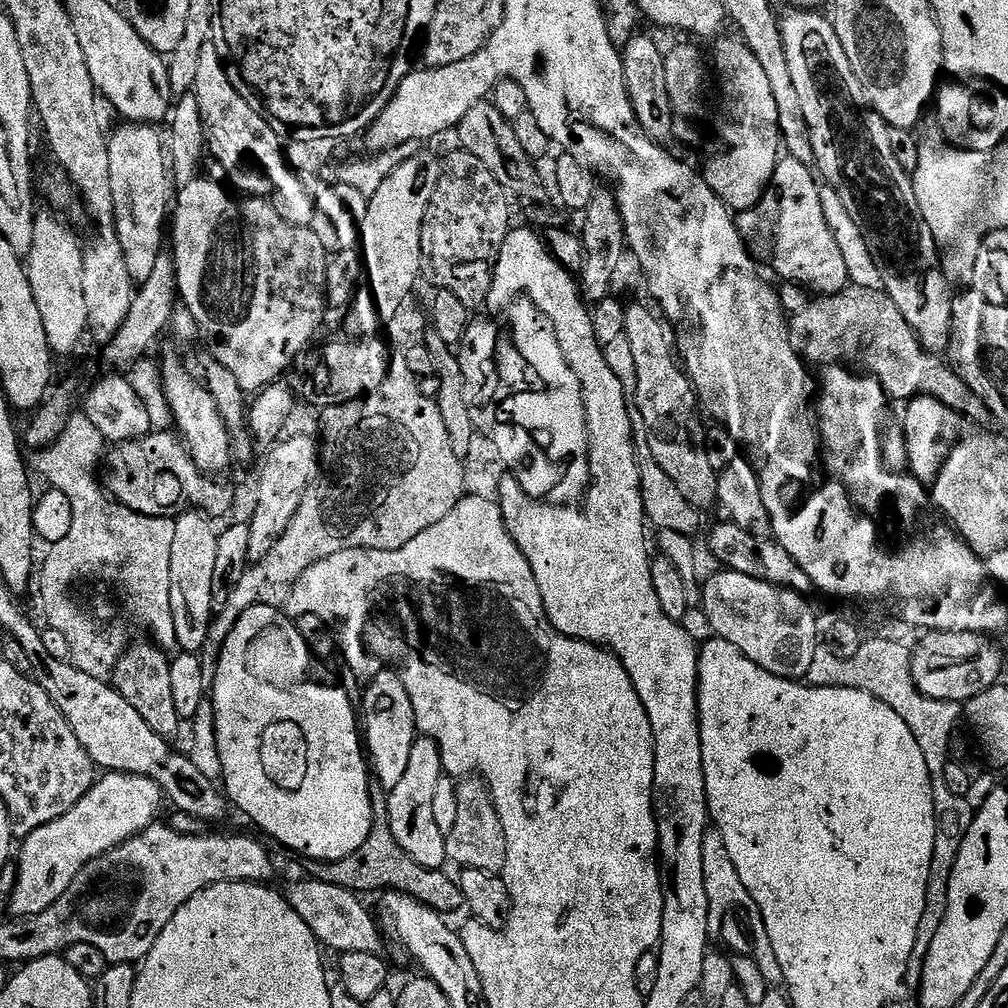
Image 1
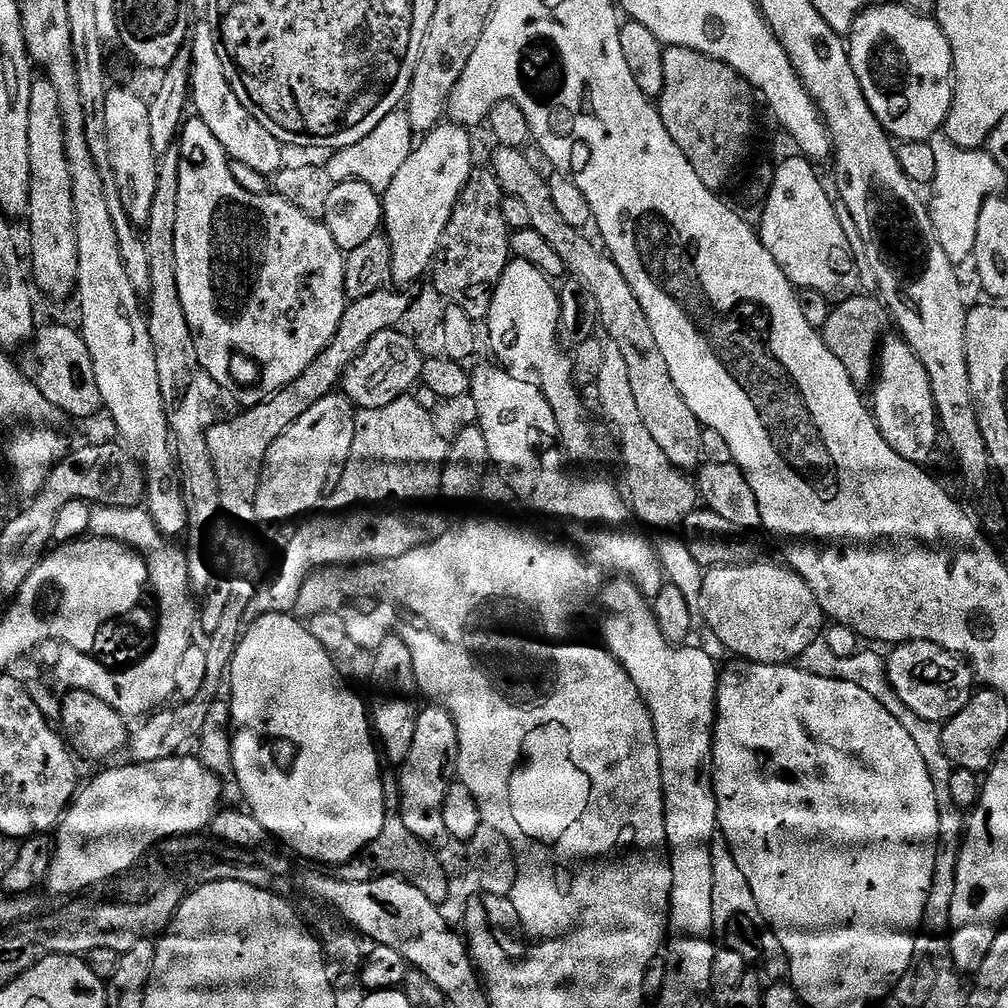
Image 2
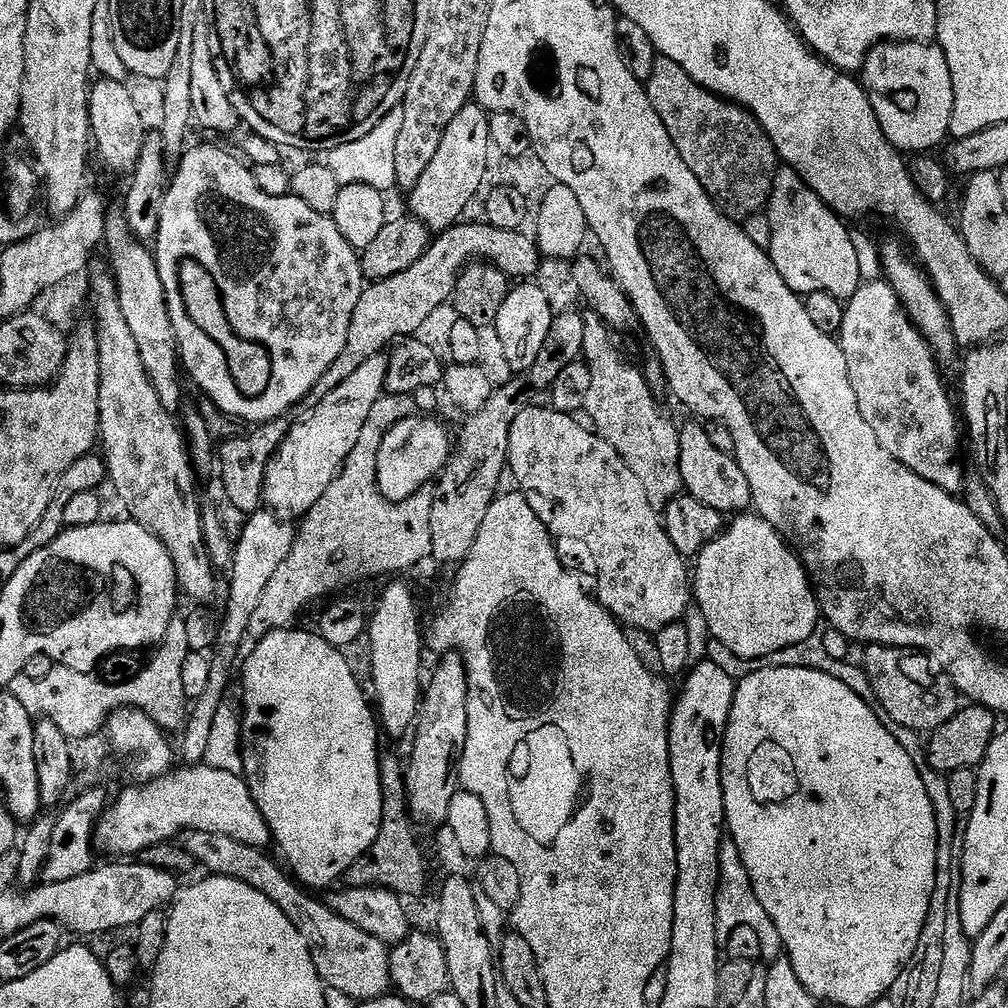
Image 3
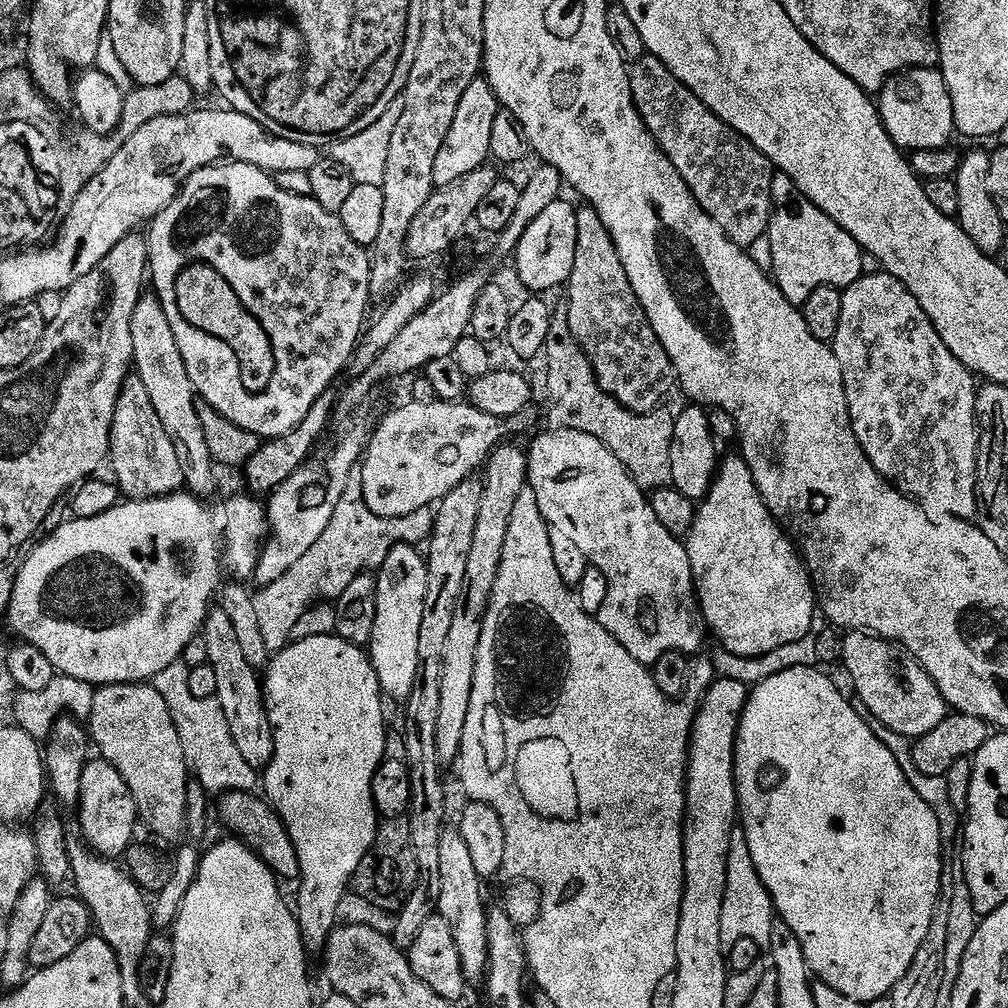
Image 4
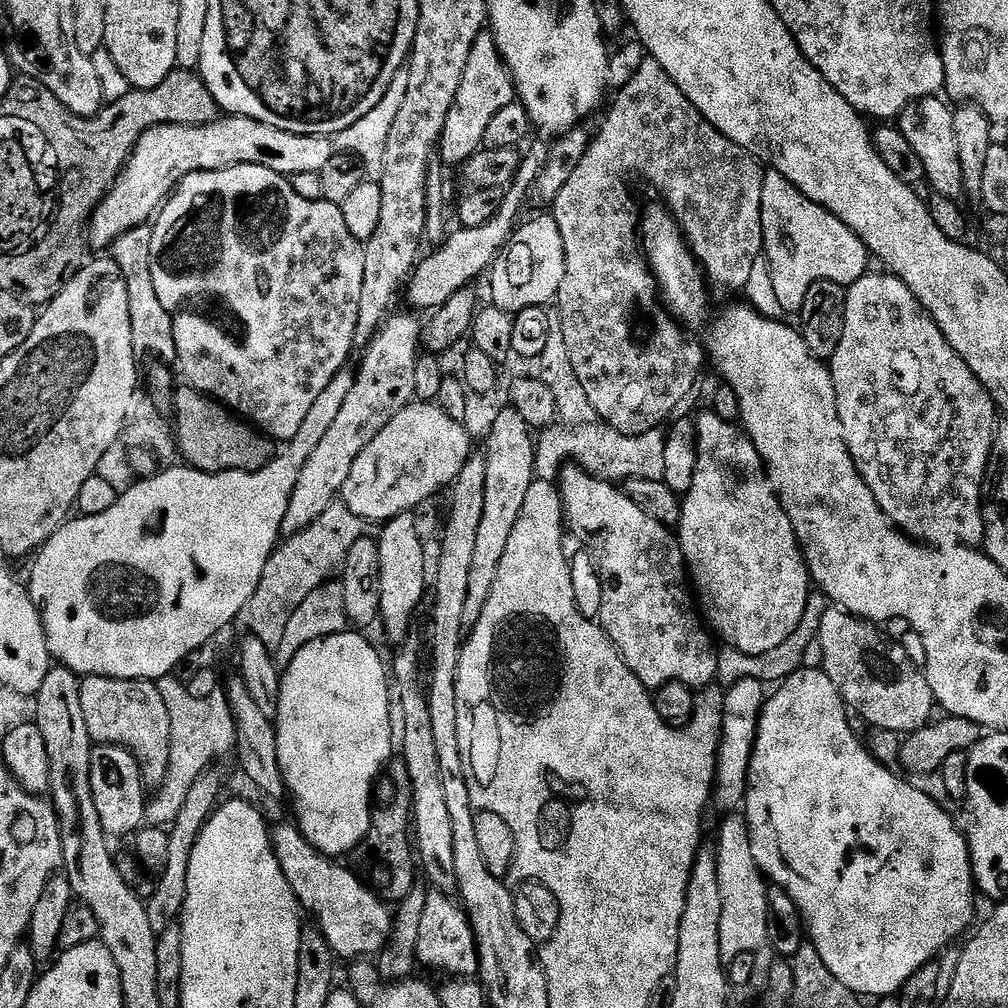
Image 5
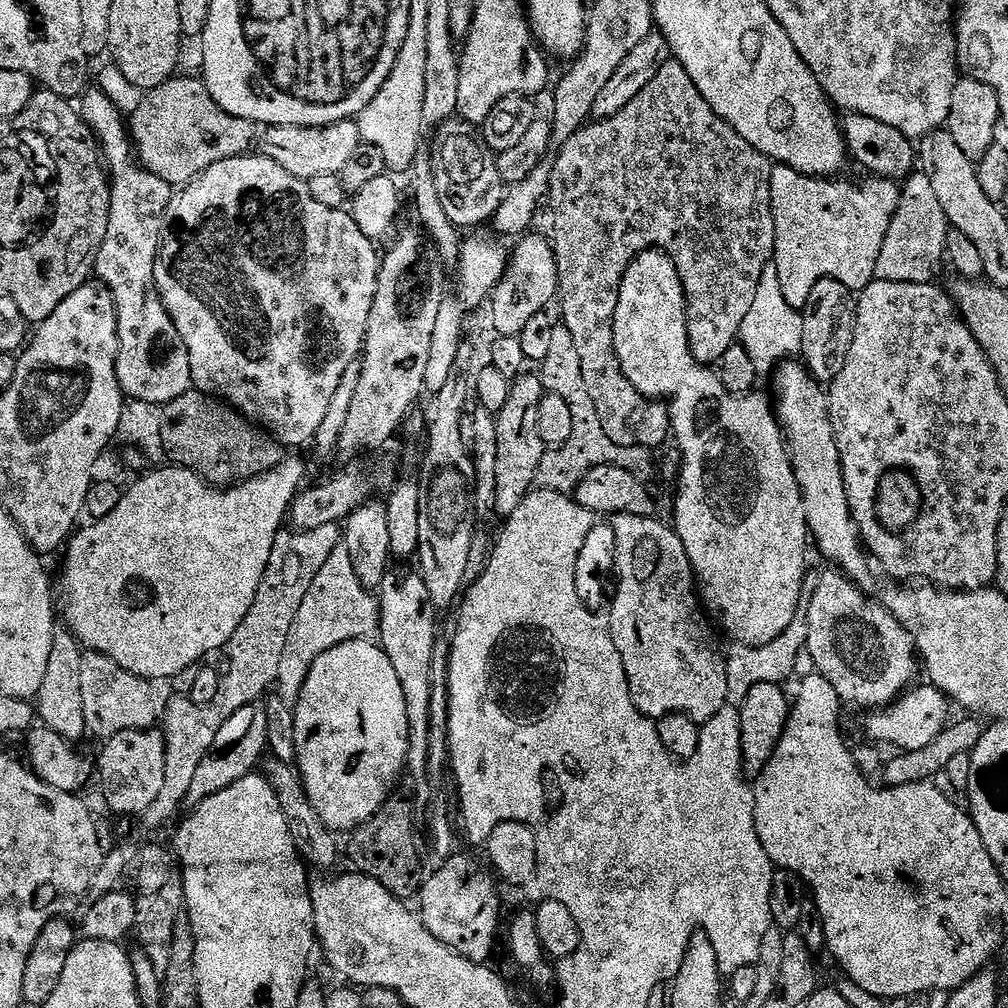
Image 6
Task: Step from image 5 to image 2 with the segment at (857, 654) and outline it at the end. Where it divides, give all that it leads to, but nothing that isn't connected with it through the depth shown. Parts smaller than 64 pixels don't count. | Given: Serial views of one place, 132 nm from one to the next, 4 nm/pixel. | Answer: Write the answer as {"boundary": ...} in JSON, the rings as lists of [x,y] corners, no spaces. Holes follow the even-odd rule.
{"boundary":[[[925,640],[897,644],[889,652],[892,653],[887,653],[886,663],[890,686],[894,694],[898,694],[898,698],[902,698],[902,702],[906,702],[914,714],[918,714],[918,718],[943,725],[945,720],[954,718],[954,714],[958,714],[958,710],[972,700],[974,677],[967,659]]]}

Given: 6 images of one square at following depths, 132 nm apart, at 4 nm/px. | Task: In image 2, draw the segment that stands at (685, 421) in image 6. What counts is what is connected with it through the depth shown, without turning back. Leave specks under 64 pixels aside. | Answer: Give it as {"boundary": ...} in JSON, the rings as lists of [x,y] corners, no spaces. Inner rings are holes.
{"boundary":[[[753,562],[743,564],[742,566],[734,566],[733,568],[710,568],[703,573],[704,581],[700,584],[700,604],[698,600],[698,612],[704,615],[707,631],[718,634],[718,638],[723,642],[725,649],[733,657],[752,660],[756,664],[792,664],[799,661],[802,650],[806,650],[806,646],[810,646],[816,640],[821,639],[822,633],[826,628],[826,617],[824,611],[818,606],[818,598],[814,598],[814,590],[810,590],[810,586],[806,586],[806,582],[793,572],[791,568],[780,564],[760,564],[761,562]]]}

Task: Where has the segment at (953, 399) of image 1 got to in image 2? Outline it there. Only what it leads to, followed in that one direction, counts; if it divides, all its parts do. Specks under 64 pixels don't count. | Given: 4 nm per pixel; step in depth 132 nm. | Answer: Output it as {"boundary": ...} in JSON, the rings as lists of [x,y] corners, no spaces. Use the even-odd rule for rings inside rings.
{"boundary":[[[857,294],[850,299],[839,301],[820,329],[830,352],[842,362],[852,384],[861,390],[867,389],[875,379],[876,357],[886,334],[886,326],[890,324],[890,314],[883,301],[864,295]]]}

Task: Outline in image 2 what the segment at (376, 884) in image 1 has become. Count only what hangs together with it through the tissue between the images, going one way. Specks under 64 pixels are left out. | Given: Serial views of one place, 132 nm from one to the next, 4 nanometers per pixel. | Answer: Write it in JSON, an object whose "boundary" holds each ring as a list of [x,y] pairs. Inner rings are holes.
{"boundary":[[[395,771],[383,773],[384,777],[384,811],[388,813],[384,818],[382,834],[374,838],[374,842],[367,844],[353,860],[339,865],[335,869],[334,876],[342,882],[370,882],[383,876],[396,876],[413,884],[430,903],[437,906],[443,905],[443,900],[448,896],[448,872],[440,865],[440,860],[435,851],[422,843],[410,830],[406,830],[406,824],[400,817],[400,786]]]}

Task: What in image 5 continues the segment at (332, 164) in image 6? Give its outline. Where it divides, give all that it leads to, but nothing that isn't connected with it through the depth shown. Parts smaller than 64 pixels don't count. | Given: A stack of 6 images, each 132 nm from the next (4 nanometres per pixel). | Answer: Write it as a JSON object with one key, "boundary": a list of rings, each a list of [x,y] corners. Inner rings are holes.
{"boundary":[[[221,115],[213,124],[186,126],[163,124],[138,138],[124,171],[93,210],[88,222],[88,242],[93,249],[111,249],[116,239],[132,228],[147,225],[159,213],[163,203],[176,191],[182,178],[195,172],[213,172],[239,164],[266,166],[279,176],[292,177],[303,172],[321,172],[334,155],[334,144],[327,136],[303,136],[266,126],[254,118]]]}

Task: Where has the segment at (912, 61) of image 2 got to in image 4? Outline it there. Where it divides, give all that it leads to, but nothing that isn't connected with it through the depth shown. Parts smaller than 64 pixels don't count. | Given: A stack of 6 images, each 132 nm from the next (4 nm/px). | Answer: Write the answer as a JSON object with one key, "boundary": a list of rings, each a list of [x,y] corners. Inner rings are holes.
{"boundary":[[[939,67],[909,68],[893,76],[878,93],[878,107],[884,129],[901,150],[913,153],[947,148],[953,143],[951,140],[956,126],[954,110],[950,102],[950,90]]]}

